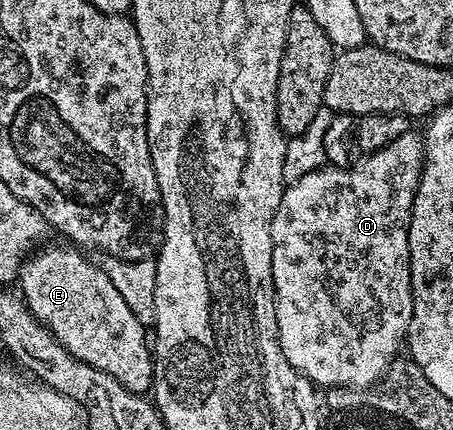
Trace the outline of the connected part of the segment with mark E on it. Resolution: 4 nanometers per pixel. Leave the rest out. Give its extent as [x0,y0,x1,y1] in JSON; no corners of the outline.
[16,246,154,396]

